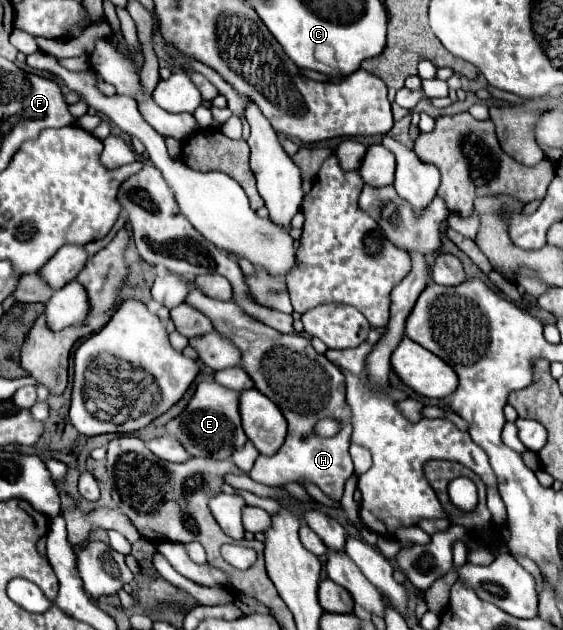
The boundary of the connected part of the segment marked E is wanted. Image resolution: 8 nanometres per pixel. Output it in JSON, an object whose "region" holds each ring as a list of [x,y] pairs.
{"region":[[[199,382],[195,388],[193,398],[189,400],[187,408],[173,420],[165,424],[169,436],[175,436],[191,456],[211,456],[217,460],[231,458],[231,454],[247,442],[245,432],[241,428],[241,418],[237,412],[239,394],[219,386],[217,382]]]}

